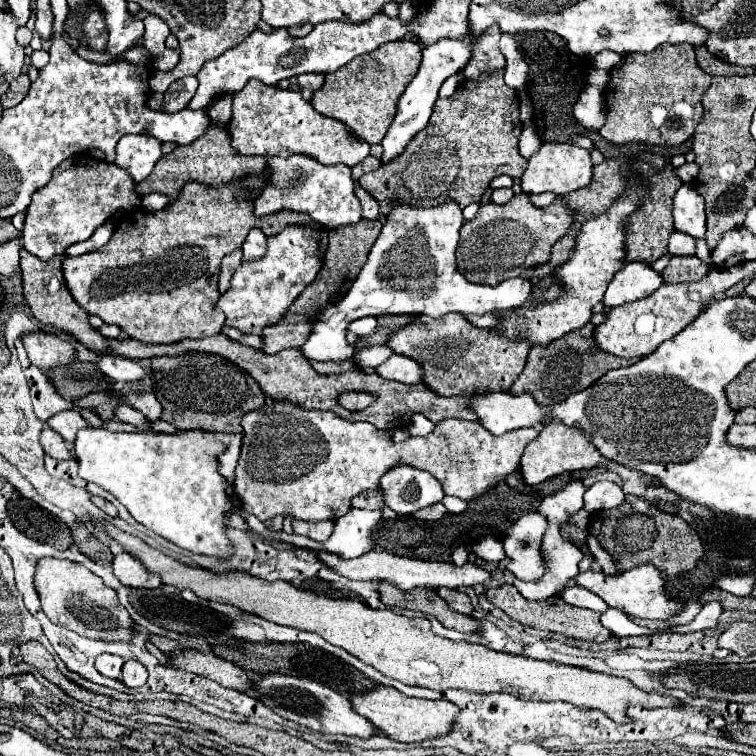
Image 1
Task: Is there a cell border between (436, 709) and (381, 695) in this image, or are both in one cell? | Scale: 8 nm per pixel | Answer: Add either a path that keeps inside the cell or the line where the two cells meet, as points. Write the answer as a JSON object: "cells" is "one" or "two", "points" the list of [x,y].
{"cells":"one","points":[[403,713]]}

